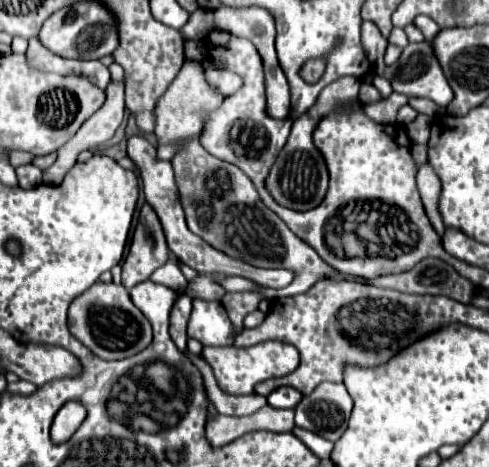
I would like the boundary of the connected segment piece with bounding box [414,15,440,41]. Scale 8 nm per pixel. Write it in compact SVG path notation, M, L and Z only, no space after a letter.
M418 15L418 17L414 19L414 25L424 33L424 37L426 37L428 41L432 41L432 39L438 35L438 31L440 31L440 27L438 27L430 17L426 17L426 15Z

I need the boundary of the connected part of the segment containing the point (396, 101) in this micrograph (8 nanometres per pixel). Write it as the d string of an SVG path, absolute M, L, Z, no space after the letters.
M392 93L388 99L364 105L364 113L376 123L396 123L396 111L404 101L404 95Z

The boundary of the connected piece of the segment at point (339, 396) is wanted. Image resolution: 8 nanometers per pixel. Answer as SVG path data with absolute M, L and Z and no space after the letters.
M320 383L296 405L296 425L338 441L348 427L352 397L342 383Z

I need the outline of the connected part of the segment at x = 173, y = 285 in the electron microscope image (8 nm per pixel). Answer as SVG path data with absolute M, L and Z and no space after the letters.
M174 255L166 261L166 265L162 265L160 269L156 269L150 279L154 283L166 285L166 287L170 287L174 291L184 291L186 289L186 279L184 279L184 275L180 271L180 261Z

